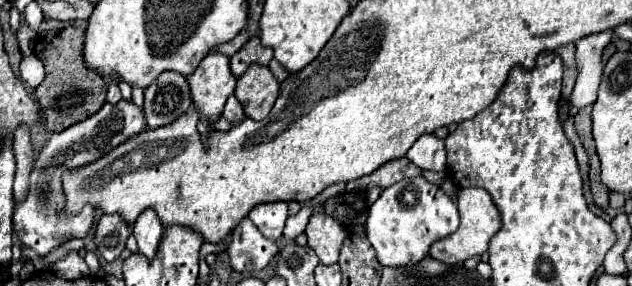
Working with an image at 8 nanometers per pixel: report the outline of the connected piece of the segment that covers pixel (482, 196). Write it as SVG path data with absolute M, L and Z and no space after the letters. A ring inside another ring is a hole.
M464 188L458 194L458 204L460 204L460 228L456 230L456 234L436 242L436 246L432 246L430 256L444 262L444 264L458 264L464 262L476 254L484 254L488 250L488 242L490 238L502 228L502 216L500 210L494 206L492 196L484 190L484 188Z

